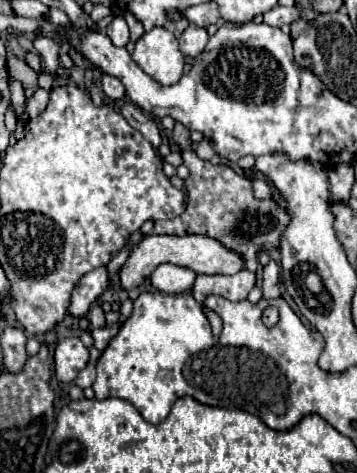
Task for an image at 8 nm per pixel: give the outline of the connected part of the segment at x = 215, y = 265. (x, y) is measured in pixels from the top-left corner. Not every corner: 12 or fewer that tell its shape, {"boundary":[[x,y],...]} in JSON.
{"boundary":[[144,236],[120,270],[140,286],[170,262],[196,274],[236,274],[238,254],[208,236]]}

